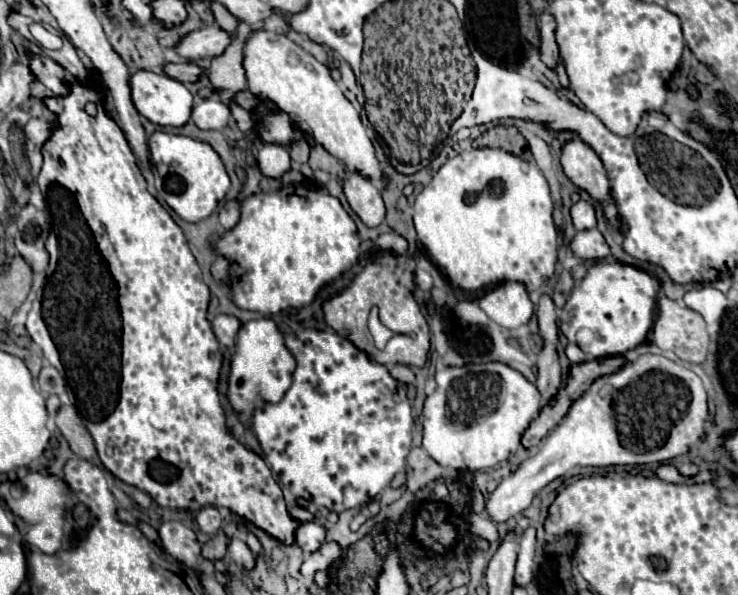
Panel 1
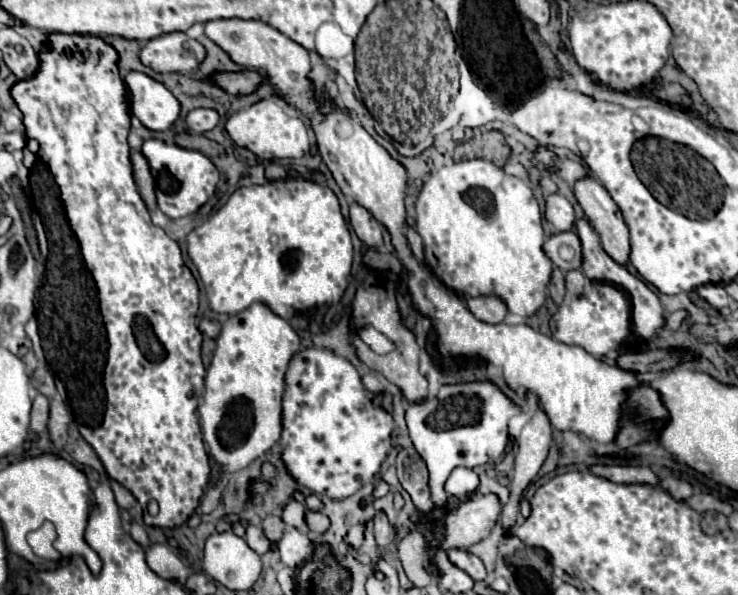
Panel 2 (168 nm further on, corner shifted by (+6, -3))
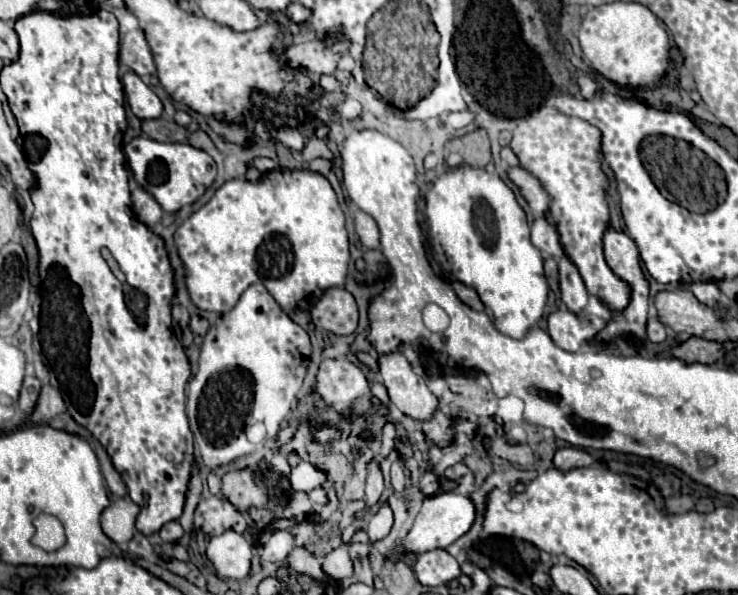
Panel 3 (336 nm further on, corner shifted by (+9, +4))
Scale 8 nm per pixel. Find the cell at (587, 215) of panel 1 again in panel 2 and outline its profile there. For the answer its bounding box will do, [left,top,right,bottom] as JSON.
[544,194,576,230]

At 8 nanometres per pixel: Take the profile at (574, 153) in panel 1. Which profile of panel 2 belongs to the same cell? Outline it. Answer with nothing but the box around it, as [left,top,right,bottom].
[574,176,630,266]

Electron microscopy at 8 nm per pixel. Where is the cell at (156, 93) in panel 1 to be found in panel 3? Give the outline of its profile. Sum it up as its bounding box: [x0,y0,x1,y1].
[121,71,163,121]

